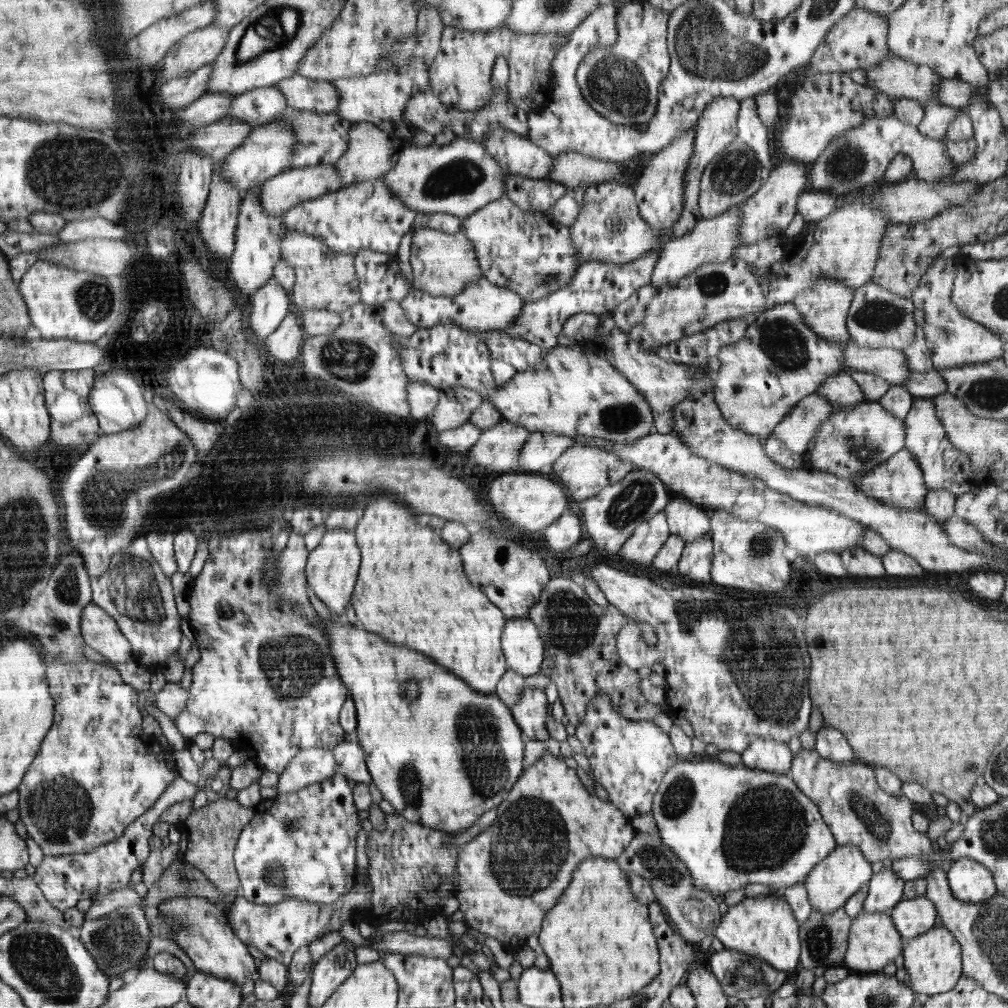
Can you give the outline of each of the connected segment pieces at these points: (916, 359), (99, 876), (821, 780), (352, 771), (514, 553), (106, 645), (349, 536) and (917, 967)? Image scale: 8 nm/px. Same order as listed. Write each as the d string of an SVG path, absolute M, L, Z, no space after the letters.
M915 308L913 311L914 323L916 323L916 333L912 343L901 352L906 356L905 364L912 371L925 373L934 370L931 358L931 349L926 344L924 338L924 312L921 309Z
M183 777L176 778L170 787L167 787L166 793L162 793L160 798L154 803L154 806L144 813L139 820L128 825L123 836L116 841L109 842L107 845L92 849L90 853L74 853L60 856L45 855L40 865L35 869L32 878L36 881L46 900L52 907L58 908L63 913L68 909L74 911L78 900L94 901L105 897L110 892L124 888L130 882L132 872L142 866L150 856L150 844L148 840L152 834L152 826L159 820L159 816L174 804L185 801L192 801L198 791L200 784L190 784Z
M802 749L798 755L794 754L790 770L797 788L819 808L837 846L857 846L871 863L886 858L895 861L902 857L921 857L928 860L928 856L932 854L932 844L928 835L917 831L913 826L912 815L915 812L913 803L904 795L894 797L884 793L875 777L875 770L862 764L862 761L857 759L850 762L832 762L820 757L815 750L811 752Z
M356 739L341 742L332 749L332 752L338 764L338 773L348 778L348 781L353 780L368 786L373 782L366 764L364 750Z
M480 528L472 529L470 539L462 545L459 553L470 581L509 619L528 619L532 606L538 602L540 593L548 584L548 570L540 554L531 552L522 544L510 542L510 537Z
M94 601L83 610L80 630L86 645L114 666L130 663L134 659L131 642L120 630L119 623L112 615L106 614L103 607L96 606Z
M334 528L324 532L321 542L308 557L308 582L312 592L328 606L332 615L345 616L346 606L351 603L361 565L360 551L354 531Z
M942 924L934 925L925 934L907 941L904 947L904 967L910 974L910 988L924 997L952 990L963 974L961 945L949 931Z

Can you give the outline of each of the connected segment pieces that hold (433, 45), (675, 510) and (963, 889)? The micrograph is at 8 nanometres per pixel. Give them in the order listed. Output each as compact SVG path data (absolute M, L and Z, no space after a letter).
M424 6L417 16L417 33L419 48L417 56L427 60L428 66L438 54L441 34L445 25L441 21L440 12L436 8Z
M672 494L670 504L663 512L667 515L671 534L680 536L685 543L711 534L709 516L700 506L683 496Z
M958 858L950 864L946 874L952 894L958 900L979 903L991 900L997 894L992 873L974 859Z

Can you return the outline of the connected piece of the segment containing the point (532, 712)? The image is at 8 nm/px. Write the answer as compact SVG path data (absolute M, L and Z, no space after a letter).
M526 687L520 702L512 706L516 723L523 728L529 740L547 741L549 738L546 721L548 704L545 690Z

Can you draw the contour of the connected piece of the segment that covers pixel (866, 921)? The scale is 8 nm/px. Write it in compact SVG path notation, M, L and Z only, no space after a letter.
M862 910L854 917L850 926L848 950L844 956L844 966L852 973L871 974L882 972L884 966L892 964L902 952L903 939L887 913L868 914Z

